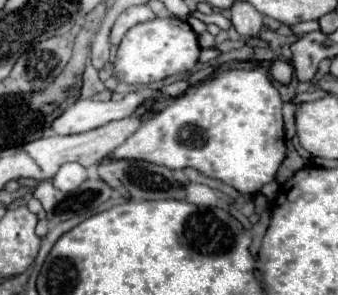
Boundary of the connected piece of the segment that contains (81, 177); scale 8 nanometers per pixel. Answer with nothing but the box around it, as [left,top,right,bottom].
[53,163,87,191]

